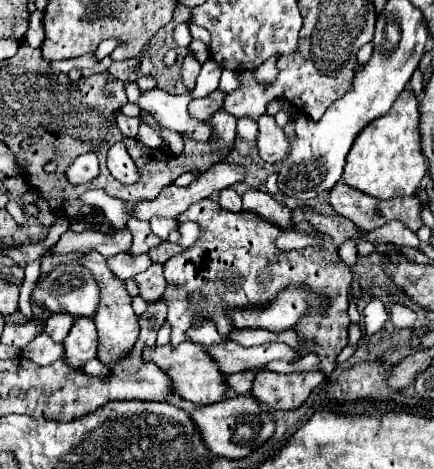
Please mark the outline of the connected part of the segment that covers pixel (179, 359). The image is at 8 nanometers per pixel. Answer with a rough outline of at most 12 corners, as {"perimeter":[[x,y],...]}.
{"perimeter":[[195,342],[145,348],[175,394],[207,406],[227,398],[227,376]]}

